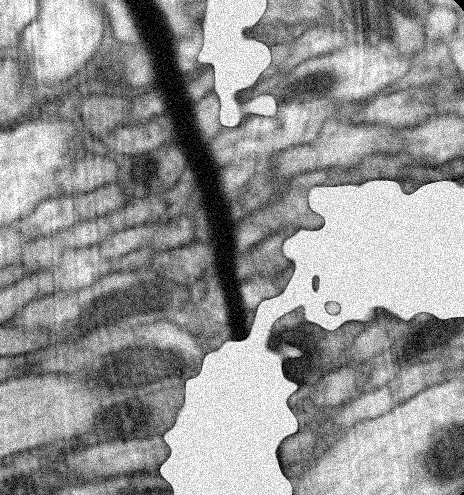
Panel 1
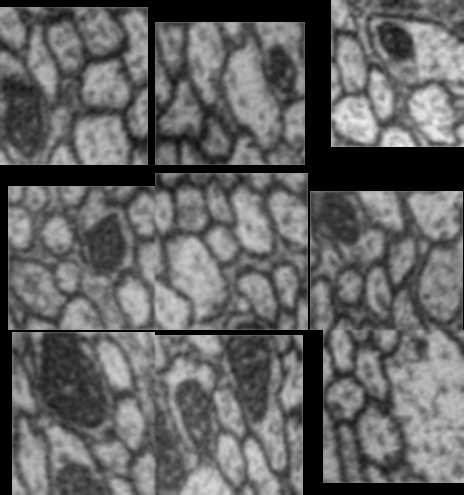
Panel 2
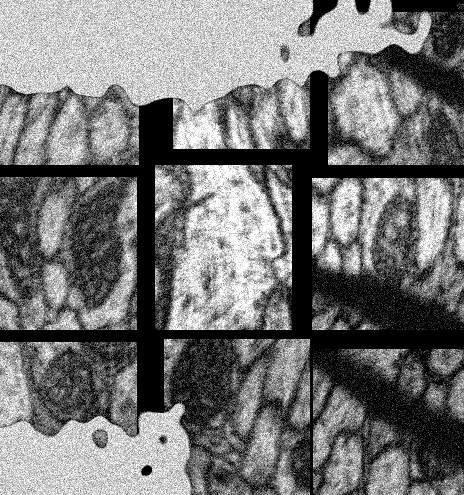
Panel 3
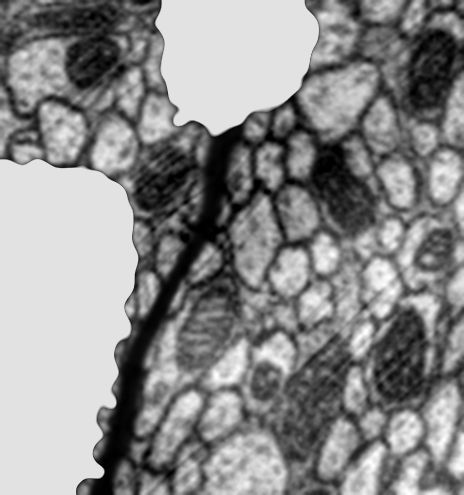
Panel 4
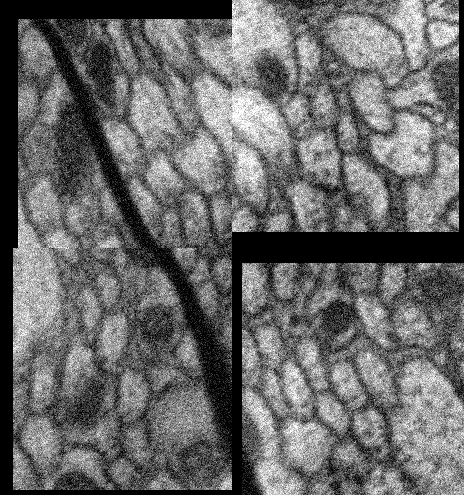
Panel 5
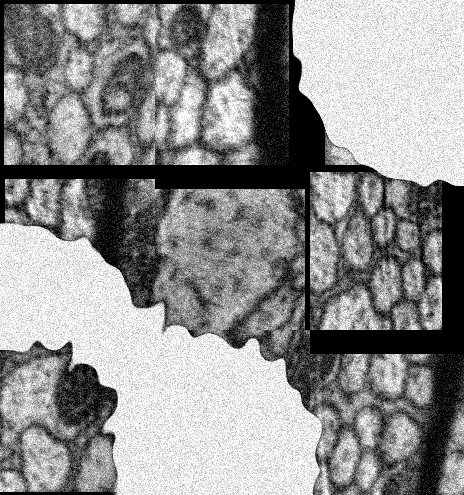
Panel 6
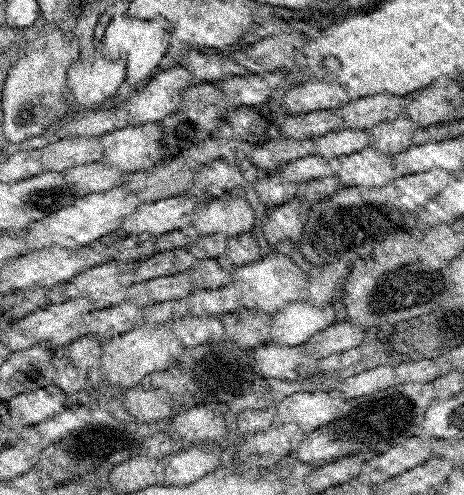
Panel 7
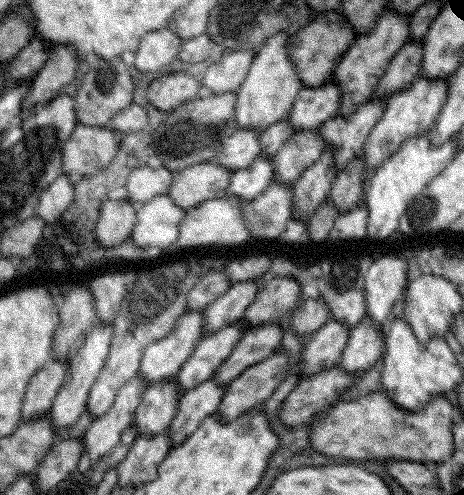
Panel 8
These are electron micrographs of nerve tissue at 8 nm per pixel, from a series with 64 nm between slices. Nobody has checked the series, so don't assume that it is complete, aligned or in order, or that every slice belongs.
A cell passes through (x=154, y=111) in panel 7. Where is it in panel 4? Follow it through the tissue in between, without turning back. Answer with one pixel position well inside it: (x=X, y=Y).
(x=113, y=150)

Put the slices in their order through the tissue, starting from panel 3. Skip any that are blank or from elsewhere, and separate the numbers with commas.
3, 6, 4, 8, 2, 7, 1, 5

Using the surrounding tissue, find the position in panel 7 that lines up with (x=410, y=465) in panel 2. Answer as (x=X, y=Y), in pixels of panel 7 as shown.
(x=448, y=83)

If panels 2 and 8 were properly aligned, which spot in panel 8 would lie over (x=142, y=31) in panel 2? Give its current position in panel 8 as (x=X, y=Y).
(x=378, y=60)

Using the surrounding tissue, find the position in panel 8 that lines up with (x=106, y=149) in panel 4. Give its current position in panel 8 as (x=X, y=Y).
(x=393, y=282)

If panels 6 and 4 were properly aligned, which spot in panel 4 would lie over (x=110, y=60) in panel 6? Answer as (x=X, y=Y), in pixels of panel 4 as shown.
(x=424, y=223)

